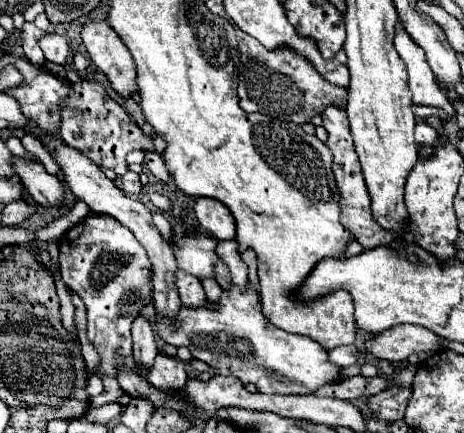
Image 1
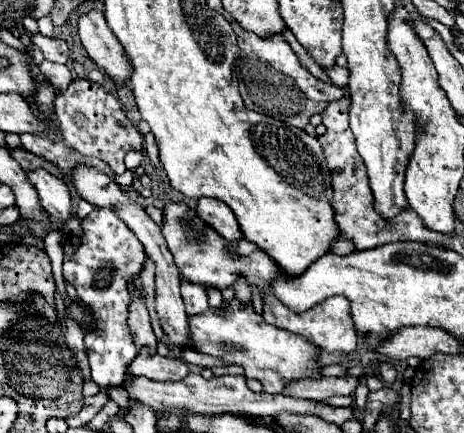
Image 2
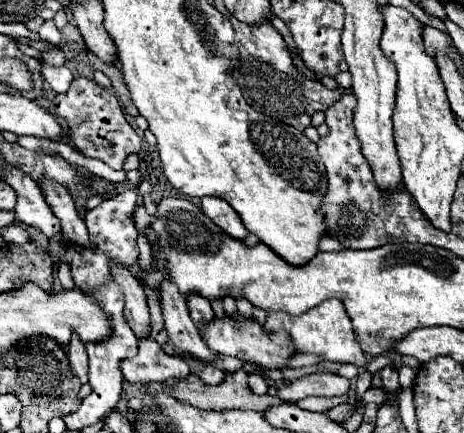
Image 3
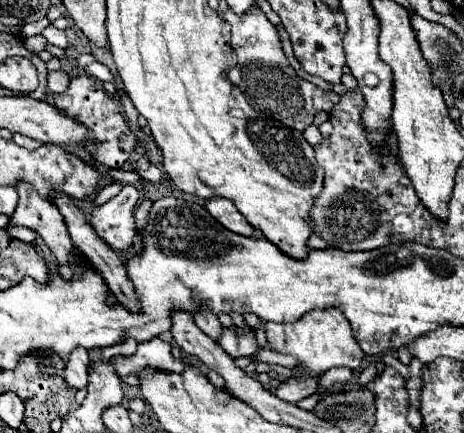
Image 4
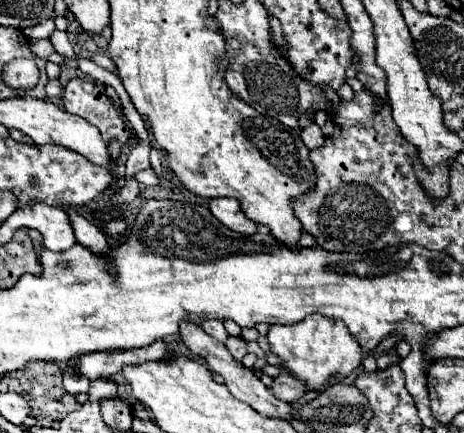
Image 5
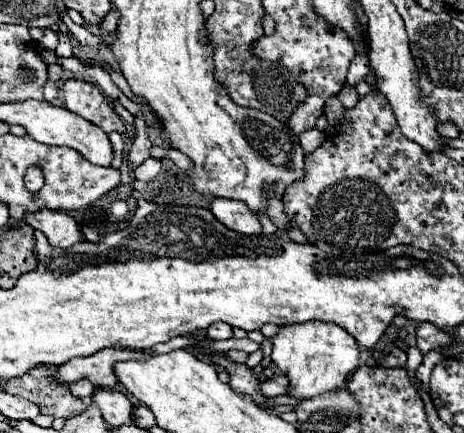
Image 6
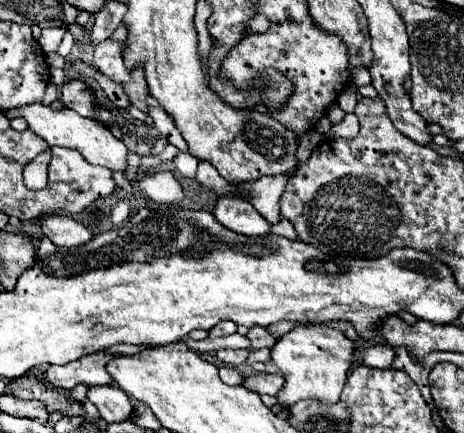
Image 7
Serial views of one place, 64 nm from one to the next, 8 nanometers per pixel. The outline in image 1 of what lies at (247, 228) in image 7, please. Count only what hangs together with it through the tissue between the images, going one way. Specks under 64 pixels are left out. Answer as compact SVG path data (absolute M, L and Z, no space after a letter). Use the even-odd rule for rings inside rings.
M196 198L194 212L198 218L200 228L210 232L216 240L234 240L236 236L236 224L232 220L232 214L220 200L208 200L208 198Z

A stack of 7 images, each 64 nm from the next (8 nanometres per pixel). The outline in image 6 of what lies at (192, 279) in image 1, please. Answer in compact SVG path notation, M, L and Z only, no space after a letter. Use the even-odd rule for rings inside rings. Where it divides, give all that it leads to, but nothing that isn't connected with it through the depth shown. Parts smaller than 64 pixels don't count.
M212 324L212 328L206 330L206 336L212 340L228 340L228 338L232 338L232 326L230 324Z

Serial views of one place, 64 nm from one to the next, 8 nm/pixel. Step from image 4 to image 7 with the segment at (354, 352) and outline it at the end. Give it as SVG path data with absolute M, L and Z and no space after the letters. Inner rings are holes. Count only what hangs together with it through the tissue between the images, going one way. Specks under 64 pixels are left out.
M298 324L288 334L278 338L272 348L272 362L278 366L278 370L286 380L284 388L278 394L280 404L292 406L308 398L316 398L324 404L338 402L348 372L354 364L354 350L356 350L354 340L346 338L344 332L328 328L324 324L312 324L312 326Z

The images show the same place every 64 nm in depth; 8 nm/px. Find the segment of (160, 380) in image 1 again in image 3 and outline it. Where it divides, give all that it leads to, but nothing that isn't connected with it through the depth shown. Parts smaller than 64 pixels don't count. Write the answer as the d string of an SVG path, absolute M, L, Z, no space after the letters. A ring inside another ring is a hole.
M154 338L142 340L138 354L122 362L122 374L134 384L146 384L150 380L184 380L190 368L184 358L168 356Z

